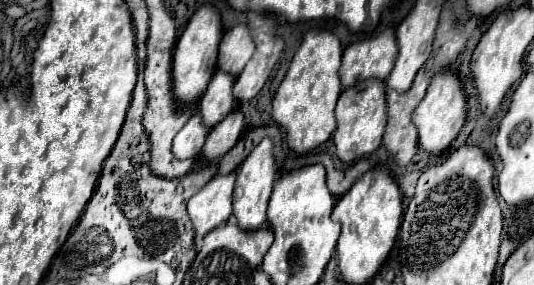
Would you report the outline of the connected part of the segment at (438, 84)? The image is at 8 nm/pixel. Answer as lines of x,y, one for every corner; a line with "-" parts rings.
452,71
438,73
432,79
424,101
414,109
414,125
418,127
420,147
430,155
440,155
450,149
452,141
460,133
466,119
466,97
462,93
462,83

